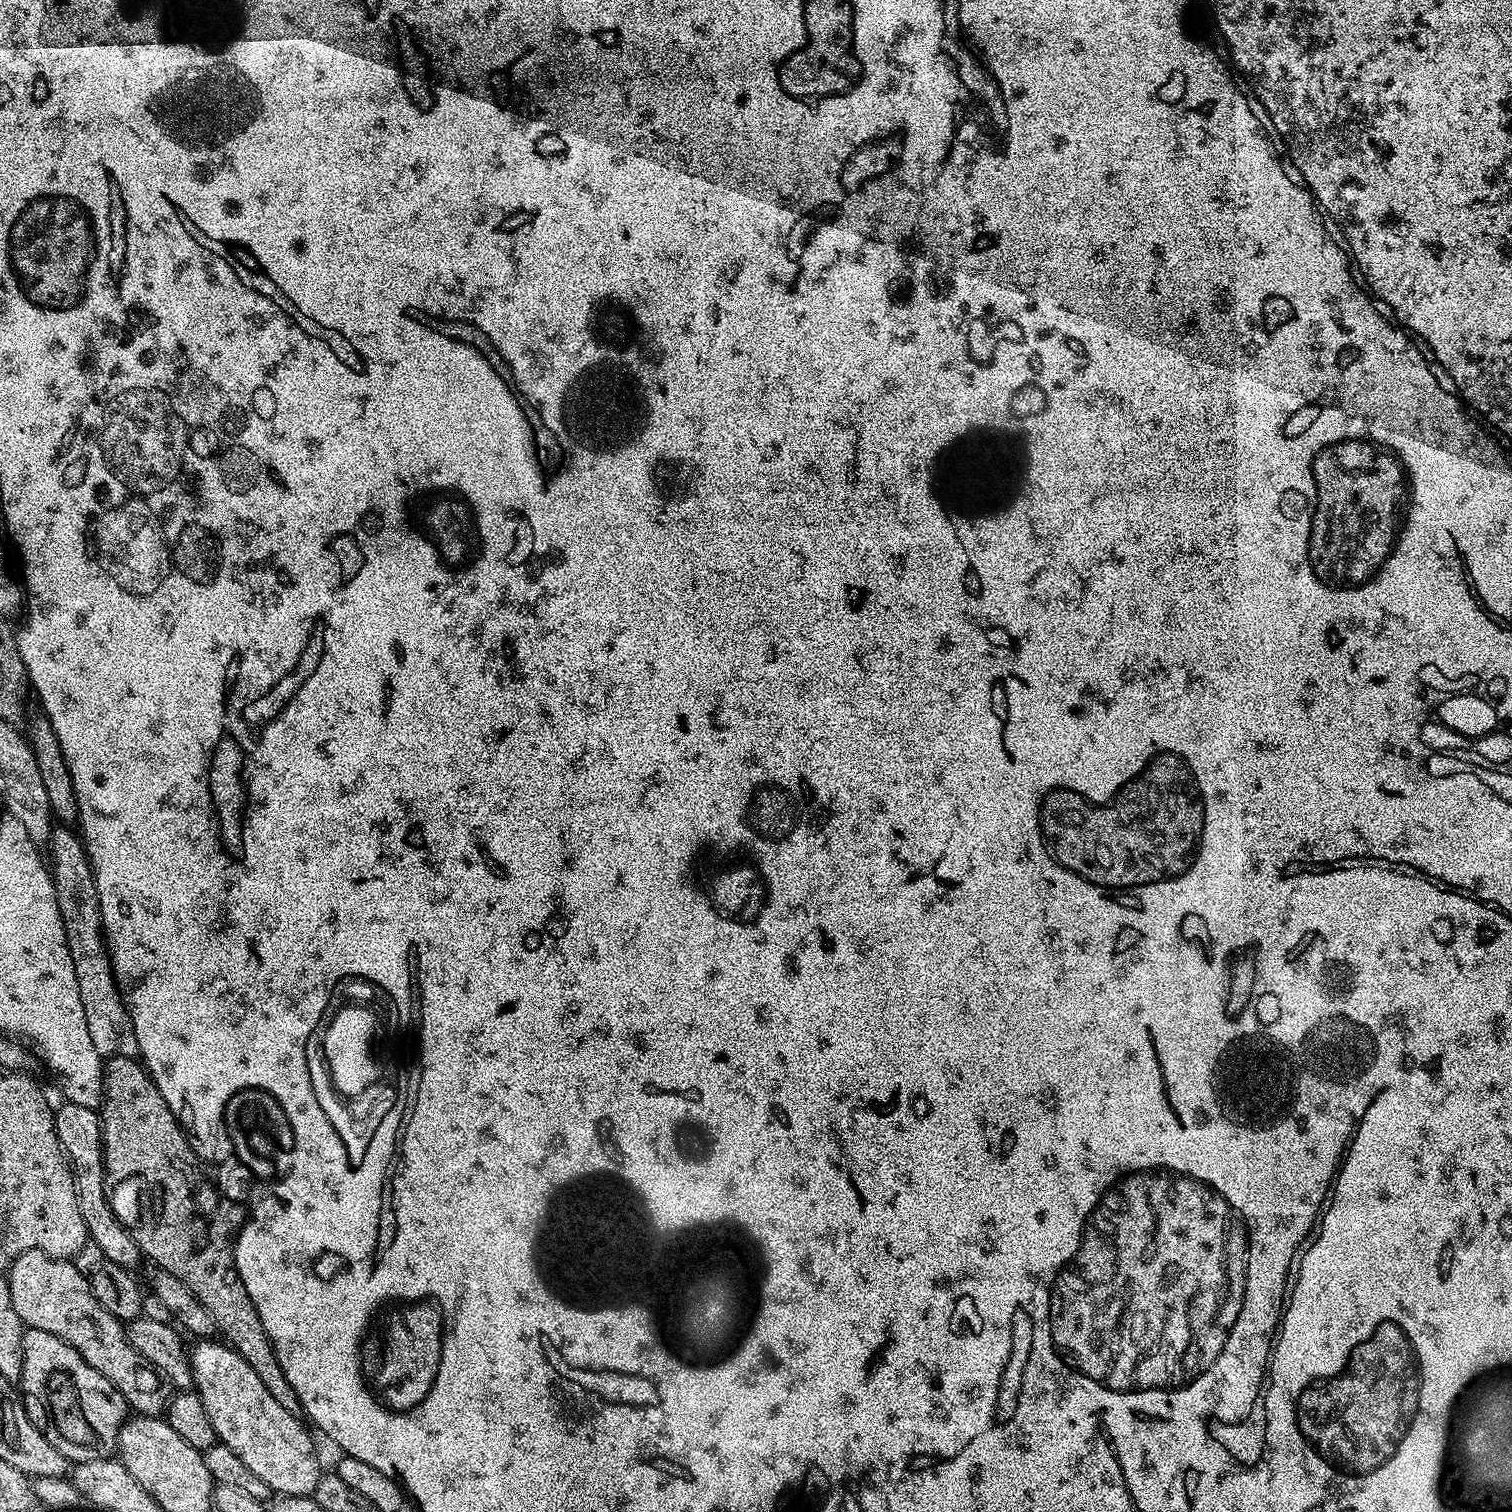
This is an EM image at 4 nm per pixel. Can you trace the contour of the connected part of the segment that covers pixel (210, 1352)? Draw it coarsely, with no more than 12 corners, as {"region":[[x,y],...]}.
{"region":[[191,1345],[217,1441],[273,1493],[312,1496],[313,1433],[246,1358]]}

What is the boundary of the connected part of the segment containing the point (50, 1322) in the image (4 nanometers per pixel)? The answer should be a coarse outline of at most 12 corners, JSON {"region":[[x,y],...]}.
{"region":[[19,1252],[6,1272],[25,1329],[74,1346],[133,1413],[167,1409],[164,1377],[71,1259]]}

